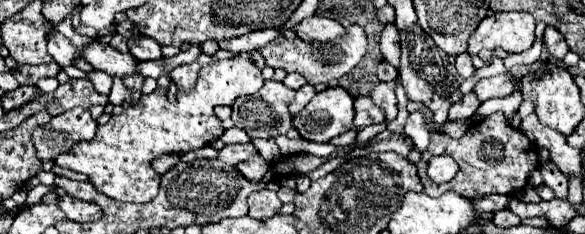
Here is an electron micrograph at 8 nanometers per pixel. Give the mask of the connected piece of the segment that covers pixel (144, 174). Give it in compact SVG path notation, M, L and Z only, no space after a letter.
M239 54L227 60L217 60L201 68L197 84L191 92L177 92L177 104L169 104L167 94L163 90L155 90L149 96L141 96L139 104L131 104L121 116L111 116L111 120L103 126L99 126L95 138L85 144L77 144L73 152L65 152L55 158L55 166L81 172L89 176L89 182L95 184L95 188L103 194L107 194L113 200L119 202L149 202L157 196L161 176L151 168L151 162L163 154L183 154L189 150L199 150L203 146L209 146L223 134L221 120L215 116L215 106L221 104L233 104L237 96L253 94L263 86L261 70L255 66L255 62L247 54Z

